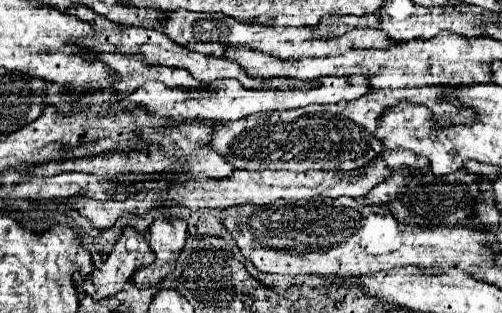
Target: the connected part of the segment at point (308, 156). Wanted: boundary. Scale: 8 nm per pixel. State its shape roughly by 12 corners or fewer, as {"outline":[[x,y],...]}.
{"outline":[[444,85],[374,89],[228,121],[212,145],[236,169],[350,171],[384,147],[402,99],[470,123]]}

